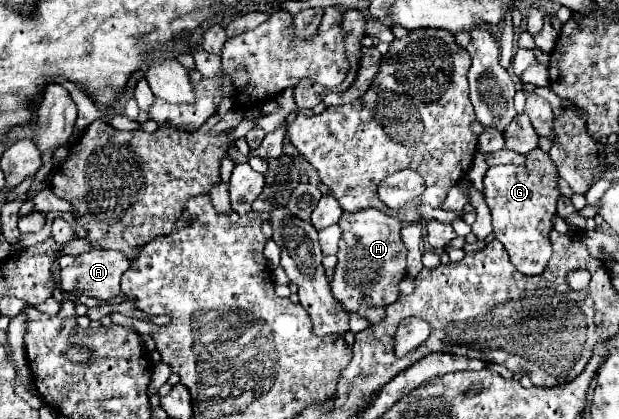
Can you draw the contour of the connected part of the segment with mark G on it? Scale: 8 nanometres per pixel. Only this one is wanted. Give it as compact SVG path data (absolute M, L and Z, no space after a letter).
M541 148L527 154L527 166L491 166L483 178L485 200L493 216L495 240L505 246L513 266L525 276L543 274L553 252L549 230L553 228L551 216L555 214L555 202L559 196L555 178L557 170L553 170L553 162Z

